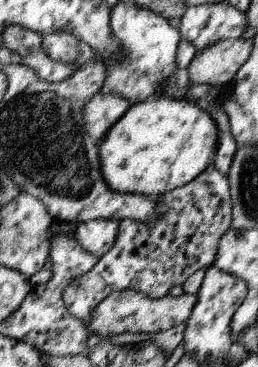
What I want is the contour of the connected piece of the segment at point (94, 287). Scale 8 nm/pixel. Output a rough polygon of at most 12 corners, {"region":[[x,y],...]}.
{"region":[[211,162],[120,221],[112,249],[64,291],[90,323],[112,291],[152,299],[212,266],[231,228]]}

